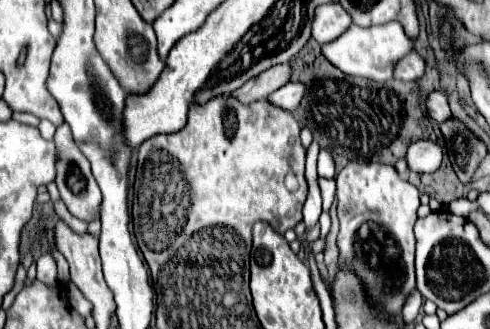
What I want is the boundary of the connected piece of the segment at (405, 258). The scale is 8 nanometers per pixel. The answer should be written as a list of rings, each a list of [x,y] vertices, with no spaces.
[[[350,161],[338,175],[336,175],[338,191],[338,219],[340,219],[340,233],[338,233],[338,249],[340,259],[346,261],[364,281],[368,281],[368,295],[376,301],[376,307],[386,313],[400,313],[406,297],[416,289],[414,279],[414,223],[416,223],[416,209],[420,205],[420,191],[398,177],[394,165],[386,163],[366,163],[366,161]]]

